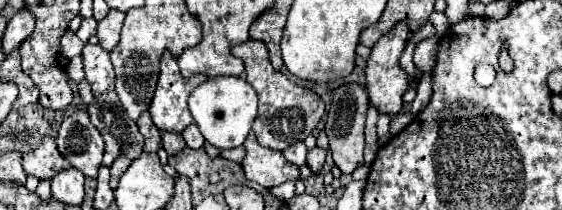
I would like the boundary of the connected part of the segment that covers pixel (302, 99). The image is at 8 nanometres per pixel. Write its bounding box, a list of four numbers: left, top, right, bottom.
[232,40,324,150]

